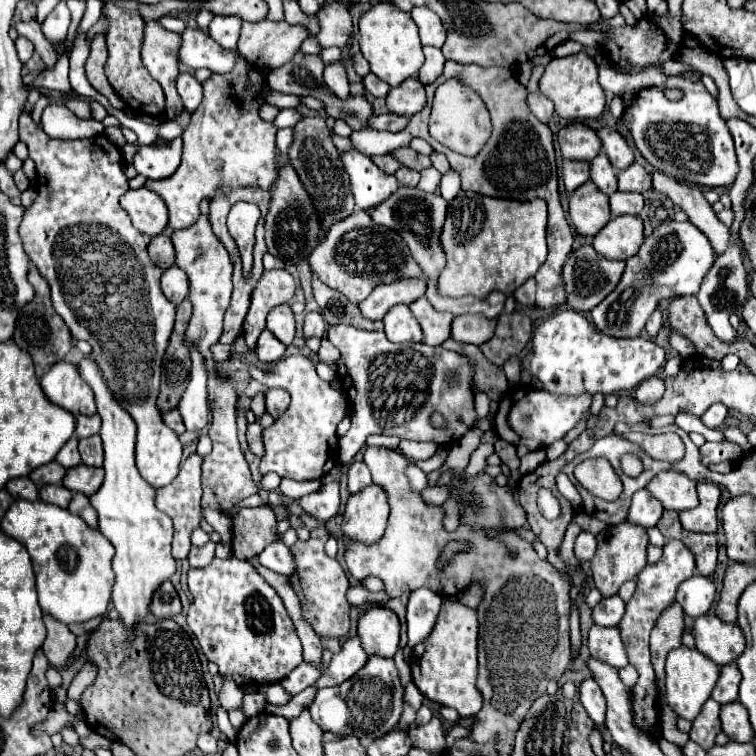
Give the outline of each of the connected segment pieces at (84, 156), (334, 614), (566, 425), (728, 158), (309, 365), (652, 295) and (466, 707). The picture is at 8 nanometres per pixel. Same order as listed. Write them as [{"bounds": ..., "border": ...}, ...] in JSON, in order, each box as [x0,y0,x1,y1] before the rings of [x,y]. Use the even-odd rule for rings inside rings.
[{"bounds":[20,113,182,489],"border":[[[28,113],[20,117],[20,141],[24,141],[30,149],[30,159],[36,163],[38,177],[38,197],[24,211],[20,223],[20,239],[24,251],[48,281],[56,313],[64,319],[74,339],[84,339],[92,345],[92,357],[102,367],[104,379],[108,379],[108,387],[114,389],[116,397],[136,421],[138,471],[154,489],[160,489],[178,475],[182,461],[182,443],[178,435],[164,425],[156,407],[162,355],[168,347],[176,311],[160,289],[162,269],[156,267],[148,257],[146,247],[150,237],[132,225],[130,215],[118,203],[118,199],[128,191],[122,151],[104,135],[76,141],[48,137],[42,127],[34,125]]]},{"bounds":[288,527,350,639],"border":[[[316,527],[310,531],[308,541],[296,541],[290,551],[294,555],[296,567],[288,575],[288,583],[296,591],[302,607],[302,615],[312,625],[316,635],[328,637],[328,639],[340,639],[350,629],[350,603],[346,599],[346,589],[350,587],[346,571],[338,563],[338,559],[330,559],[324,553],[324,545],[328,541],[330,533],[326,527]]]},{"bounds":[496,385,592,451],"border":[[[530,385],[516,387],[512,389],[510,395],[506,395],[500,401],[496,413],[496,435],[512,445],[528,445],[530,451],[546,449],[556,439],[562,439],[576,423],[580,423],[582,415],[590,409],[590,403],[592,403],[590,395],[578,395],[568,399],[568,397],[548,395]]]},{"bounds":[624,77,738,187],"border":[[[670,77],[664,87],[644,89],[636,101],[624,111],[624,121],[632,131],[638,151],[654,169],[664,171],[680,181],[706,187],[732,185],[738,175],[734,139],[720,117],[718,101],[702,83],[690,83],[682,77]],[[662,89],[680,89],[680,103],[664,97]]]},{"bounds":[250,355,346,481],"border":[[[304,355],[282,357],[278,363],[274,363],[274,369],[270,373],[262,373],[254,365],[250,367],[250,373],[256,381],[260,381],[262,385],[280,387],[292,397],[292,403],[286,413],[276,419],[274,425],[262,431],[264,457],[259,466],[260,474],[264,476],[268,471],[274,471],[280,477],[294,481],[322,479],[324,475],[328,475],[338,463],[336,425],[346,417],[346,395],[330,387],[330,383],[322,381],[316,375],[314,363]]]},{"bounds":[590,221,716,337],"border":[[[664,221],[652,231],[650,237],[646,237],[640,251],[626,261],[626,271],[616,289],[590,311],[592,323],[612,337],[642,335],[648,317],[662,299],[696,295],[702,279],[714,265],[714,259],[716,253],[712,243],[696,225]]]},{"bounds":[410,599,482,715],"border":[[[446,599],[430,637],[414,647],[410,667],[420,693],[438,705],[454,707],[460,715],[476,715],[482,709],[482,699],[476,691],[477,640],[477,612],[464,607],[460,601]]]}]

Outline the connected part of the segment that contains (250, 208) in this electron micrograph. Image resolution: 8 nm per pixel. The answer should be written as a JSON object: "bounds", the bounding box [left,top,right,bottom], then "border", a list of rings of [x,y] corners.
{"bounds":[228,203,260,273],"border":[[[236,203],[232,211],[228,213],[228,231],[232,239],[236,241],[236,247],[240,251],[244,273],[252,269],[252,249],[254,249],[254,231],[260,221],[260,209],[252,203]]]}

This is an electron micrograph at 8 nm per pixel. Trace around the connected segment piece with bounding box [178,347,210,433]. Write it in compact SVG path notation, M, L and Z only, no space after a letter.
M190 347L192 362L188 389L184 391L178 409L184 419L184 425L188 431L204 431L210 423L210 407L208 407L208 395L206 395L206 369L204 359L200 359L200 353Z

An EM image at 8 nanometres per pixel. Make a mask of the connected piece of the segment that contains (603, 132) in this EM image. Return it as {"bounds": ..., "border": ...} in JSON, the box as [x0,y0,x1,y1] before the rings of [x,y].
{"bounds":[598,127,634,171],"border":[[[610,127],[598,129],[598,137],[602,139],[604,153],[608,155],[610,163],[612,163],[618,171],[626,169],[626,167],[634,161],[632,149],[628,147],[628,143],[624,141],[624,137],[622,137],[616,129],[610,129]]]}

